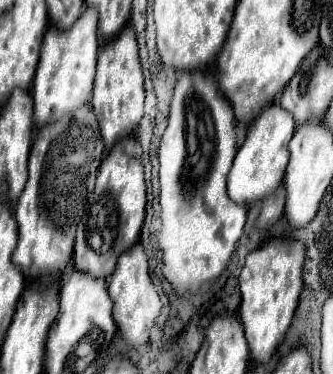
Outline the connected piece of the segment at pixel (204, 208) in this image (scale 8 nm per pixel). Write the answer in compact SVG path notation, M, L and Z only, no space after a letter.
M180 73L170 123L160 143L160 229L158 245L164 253L164 275L172 283L178 295L196 293L206 281L218 279L228 267L228 261L236 249L236 241L242 235L246 223L246 207L234 203L226 193L226 177L236 155L236 121L230 103L220 97L216 81L206 73Z

